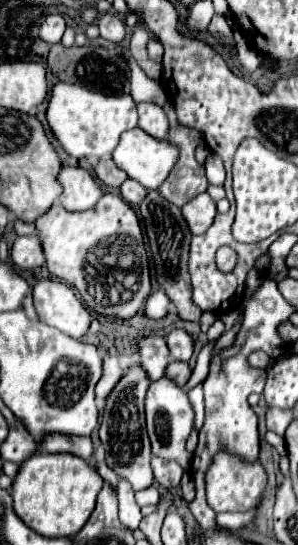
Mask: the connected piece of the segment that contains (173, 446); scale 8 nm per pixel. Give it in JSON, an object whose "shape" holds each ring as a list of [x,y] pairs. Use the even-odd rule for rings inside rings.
{"shape":[[[161,377],[159,381],[149,385],[147,399],[145,399],[145,415],[147,415],[147,431],[149,431],[149,439],[151,439],[151,453],[155,457],[173,459],[173,461],[181,463],[183,467],[189,467],[191,453],[187,453],[185,441],[187,441],[189,433],[193,431],[195,413],[193,413],[187,393],[169,377]]]}

